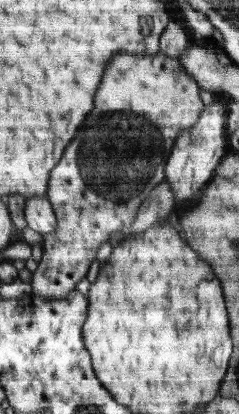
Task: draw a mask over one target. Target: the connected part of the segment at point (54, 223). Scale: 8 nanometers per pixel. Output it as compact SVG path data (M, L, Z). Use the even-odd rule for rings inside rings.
M46 197L26 199L24 212L27 226L38 234L47 236L58 228L57 214L54 214L53 205Z

